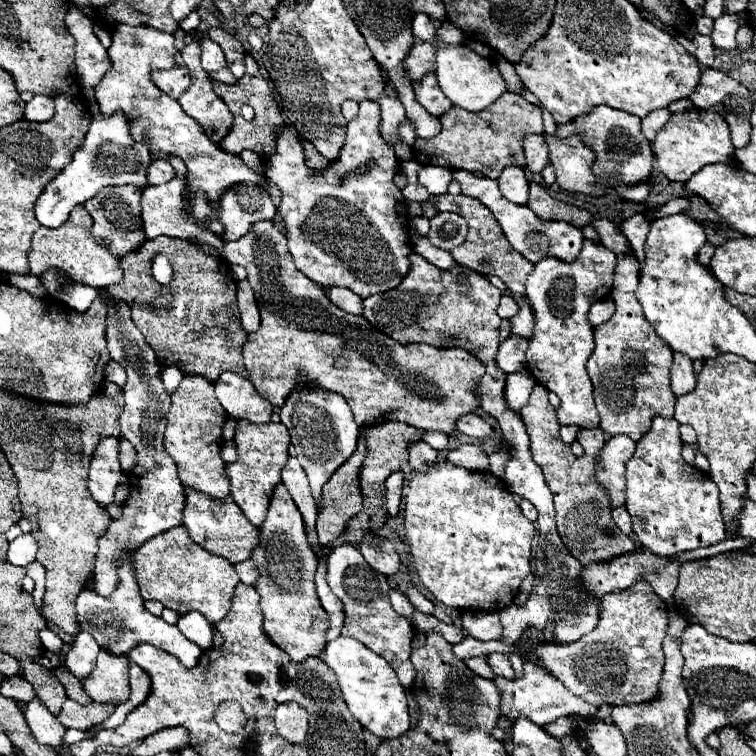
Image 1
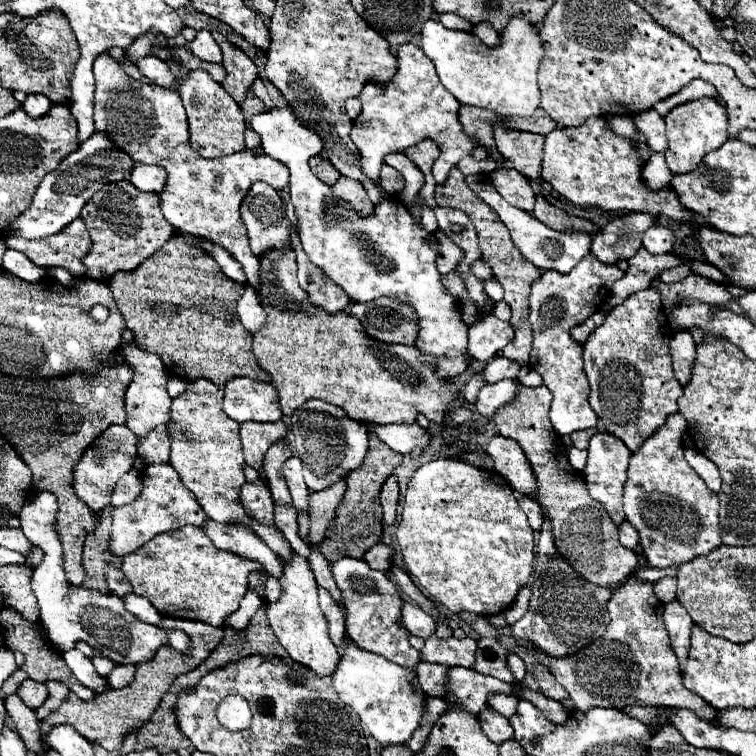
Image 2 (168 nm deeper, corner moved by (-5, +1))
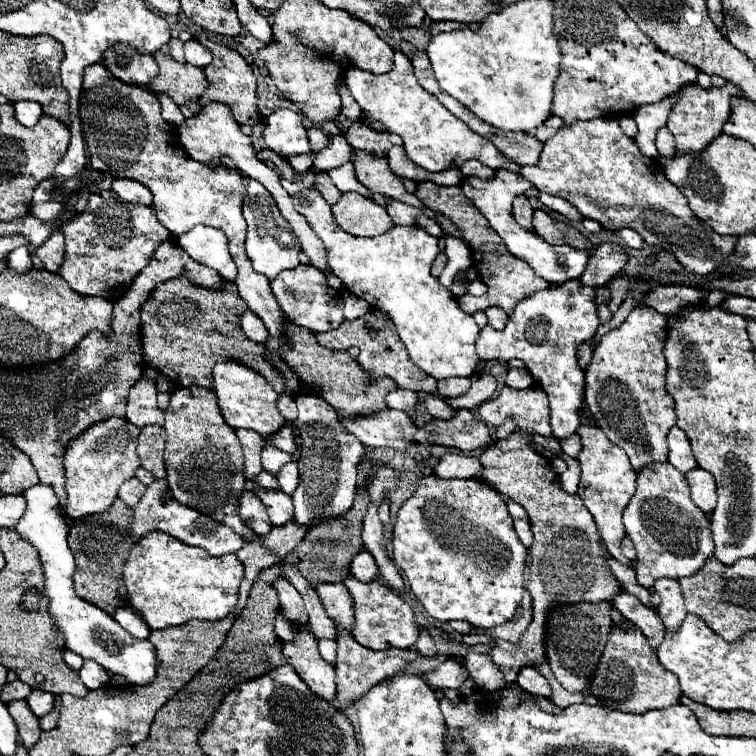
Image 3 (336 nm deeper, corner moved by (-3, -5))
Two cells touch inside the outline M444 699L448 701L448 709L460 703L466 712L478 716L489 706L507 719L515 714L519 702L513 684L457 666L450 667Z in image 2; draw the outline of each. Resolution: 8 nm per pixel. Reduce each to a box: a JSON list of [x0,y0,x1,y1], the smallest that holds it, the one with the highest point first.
[[444,667,515,716],[487,694,519,719]]

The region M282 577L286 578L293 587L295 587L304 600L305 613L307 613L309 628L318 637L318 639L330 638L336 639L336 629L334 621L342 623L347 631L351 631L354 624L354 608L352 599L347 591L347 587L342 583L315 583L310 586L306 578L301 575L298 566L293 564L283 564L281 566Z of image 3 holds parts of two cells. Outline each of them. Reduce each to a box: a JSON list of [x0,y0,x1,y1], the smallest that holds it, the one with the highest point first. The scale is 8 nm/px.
[[282,564,336,639],[314,582,354,631]]

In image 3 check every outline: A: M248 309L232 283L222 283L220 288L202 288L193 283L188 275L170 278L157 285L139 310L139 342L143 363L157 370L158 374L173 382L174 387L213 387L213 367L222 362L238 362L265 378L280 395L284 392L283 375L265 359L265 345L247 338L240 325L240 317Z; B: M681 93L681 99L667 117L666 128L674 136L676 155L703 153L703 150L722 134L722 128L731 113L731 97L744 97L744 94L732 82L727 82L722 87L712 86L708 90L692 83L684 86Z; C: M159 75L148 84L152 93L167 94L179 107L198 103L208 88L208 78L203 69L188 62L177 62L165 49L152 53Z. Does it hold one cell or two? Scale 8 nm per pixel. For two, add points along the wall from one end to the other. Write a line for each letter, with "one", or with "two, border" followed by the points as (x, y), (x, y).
A: one
B: one
C: one

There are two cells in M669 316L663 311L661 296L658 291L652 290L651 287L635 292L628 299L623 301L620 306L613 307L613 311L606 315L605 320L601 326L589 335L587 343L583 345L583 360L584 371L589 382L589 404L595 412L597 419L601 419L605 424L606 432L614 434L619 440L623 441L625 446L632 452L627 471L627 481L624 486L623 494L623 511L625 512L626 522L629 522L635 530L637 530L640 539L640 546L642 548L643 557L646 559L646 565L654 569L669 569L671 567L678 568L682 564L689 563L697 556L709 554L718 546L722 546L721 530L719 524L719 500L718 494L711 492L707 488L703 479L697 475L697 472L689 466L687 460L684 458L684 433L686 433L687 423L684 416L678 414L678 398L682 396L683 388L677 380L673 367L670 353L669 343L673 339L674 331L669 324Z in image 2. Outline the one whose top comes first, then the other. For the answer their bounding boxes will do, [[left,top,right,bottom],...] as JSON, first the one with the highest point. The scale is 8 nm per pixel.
[[583,287,683,453],[623,413,722,569]]

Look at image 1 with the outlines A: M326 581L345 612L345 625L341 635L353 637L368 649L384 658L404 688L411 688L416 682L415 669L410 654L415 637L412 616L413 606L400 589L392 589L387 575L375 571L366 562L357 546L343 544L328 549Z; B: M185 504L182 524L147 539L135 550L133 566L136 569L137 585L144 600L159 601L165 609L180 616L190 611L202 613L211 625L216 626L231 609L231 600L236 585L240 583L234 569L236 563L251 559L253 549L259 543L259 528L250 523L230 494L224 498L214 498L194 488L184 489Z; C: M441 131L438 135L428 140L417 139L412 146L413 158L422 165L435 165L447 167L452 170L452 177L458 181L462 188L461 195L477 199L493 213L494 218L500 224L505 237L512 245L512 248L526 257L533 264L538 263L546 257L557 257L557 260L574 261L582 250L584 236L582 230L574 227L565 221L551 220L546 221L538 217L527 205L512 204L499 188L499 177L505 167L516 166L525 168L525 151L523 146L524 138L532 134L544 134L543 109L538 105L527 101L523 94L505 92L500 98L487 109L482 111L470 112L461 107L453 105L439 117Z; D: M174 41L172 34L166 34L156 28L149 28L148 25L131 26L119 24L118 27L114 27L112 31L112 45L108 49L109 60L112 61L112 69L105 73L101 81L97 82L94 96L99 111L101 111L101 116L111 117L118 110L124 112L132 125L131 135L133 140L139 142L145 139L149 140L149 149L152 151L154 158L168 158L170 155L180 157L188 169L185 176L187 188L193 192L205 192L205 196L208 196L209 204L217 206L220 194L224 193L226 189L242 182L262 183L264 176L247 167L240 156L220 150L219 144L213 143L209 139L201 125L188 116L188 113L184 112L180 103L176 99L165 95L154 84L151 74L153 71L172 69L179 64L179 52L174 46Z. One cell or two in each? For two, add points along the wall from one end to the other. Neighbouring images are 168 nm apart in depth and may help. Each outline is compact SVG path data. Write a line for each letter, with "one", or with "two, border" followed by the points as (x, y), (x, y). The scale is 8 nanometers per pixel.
A: two, border (390, 587), (388, 599), (391, 606), (401, 616), (405, 616), (411, 621)
B: two, border (181, 525), (195, 542), (205, 550), (223, 556), (232, 566)
C: two, border (452, 170), (463, 168), (498, 180)
D: one

